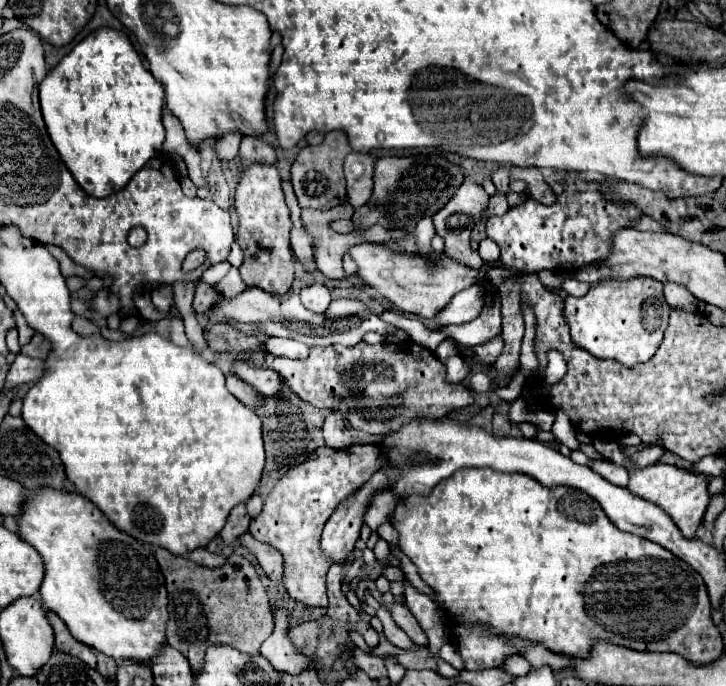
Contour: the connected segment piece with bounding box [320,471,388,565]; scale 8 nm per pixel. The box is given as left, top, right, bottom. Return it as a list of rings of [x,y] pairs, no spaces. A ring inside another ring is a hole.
[[[388,471],[374,473],[372,479],[364,487],[360,487],[360,491],[350,495],[328,519],[320,539],[320,547],[324,557],[330,559],[330,563],[334,565],[344,563],[352,555],[354,543],[360,537],[360,527],[364,523],[362,513],[368,505],[368,499],[374,491],[386,487],[388,487]]]

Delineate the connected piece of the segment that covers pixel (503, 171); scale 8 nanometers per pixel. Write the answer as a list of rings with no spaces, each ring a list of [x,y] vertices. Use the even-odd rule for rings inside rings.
[[[500,167],[500,169],[496,169],[494,173],[492,173],[492,183],[496,185],[496,189],[500,191],[500,193],[508,193],[510,189],[508,189],[508,169],[506,167]]]

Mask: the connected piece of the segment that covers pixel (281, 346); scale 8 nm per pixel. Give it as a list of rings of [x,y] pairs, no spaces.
[[[270,337],[264,343],[264,349],[276,357],[288,357],[288,359],[298,359],[298,361],[304,361],[310,355],[308,345],[300,341],[292,341],[292,339],[280,339],[280,337]]]

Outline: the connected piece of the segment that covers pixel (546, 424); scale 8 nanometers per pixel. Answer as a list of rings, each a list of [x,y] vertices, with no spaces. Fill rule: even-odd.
[[[536,409],[536,411],[532,413],[532,423],[536,423],[542,431],[550,431],[554,419],[556,419],[556,417],[552,415],[552,411],[540,411],[540,409]]]

